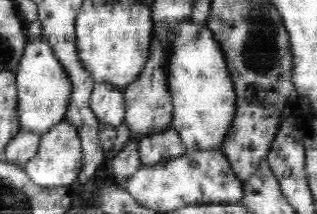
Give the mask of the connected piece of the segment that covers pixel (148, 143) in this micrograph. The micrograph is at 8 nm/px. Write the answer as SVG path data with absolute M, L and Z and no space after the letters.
M174 130L137 136L137 152L143 166L166 164L168 160L186 152L179 134Z

